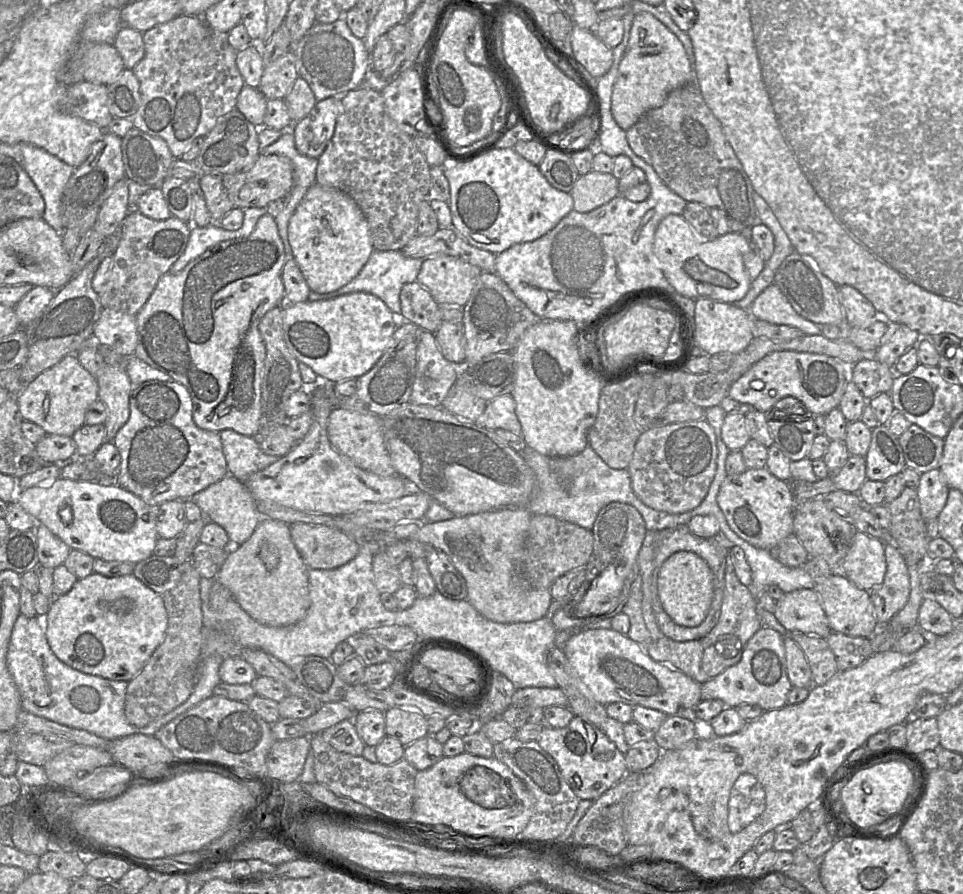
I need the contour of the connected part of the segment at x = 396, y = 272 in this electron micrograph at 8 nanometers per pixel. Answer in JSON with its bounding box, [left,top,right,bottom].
[308,250,424,318]

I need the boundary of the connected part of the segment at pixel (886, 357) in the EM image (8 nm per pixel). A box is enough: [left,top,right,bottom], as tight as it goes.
[872,323,921,367]

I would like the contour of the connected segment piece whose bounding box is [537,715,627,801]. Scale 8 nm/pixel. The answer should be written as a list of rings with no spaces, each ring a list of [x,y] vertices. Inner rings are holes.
[[[574,716],[564,728],[545,726],[537,742],[557,763],[560,772],[579,800],[594,801],[627,773],[625,755],[598,727]]]

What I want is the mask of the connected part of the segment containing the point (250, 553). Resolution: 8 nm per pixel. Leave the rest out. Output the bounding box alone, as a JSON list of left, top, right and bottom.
[216,518,309,627]

